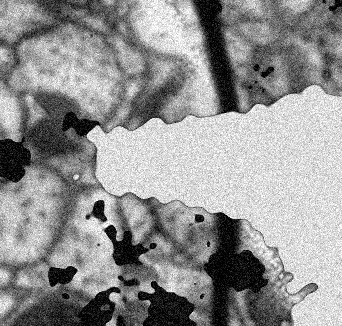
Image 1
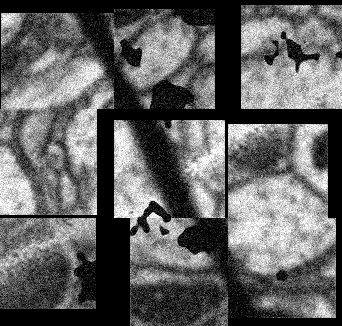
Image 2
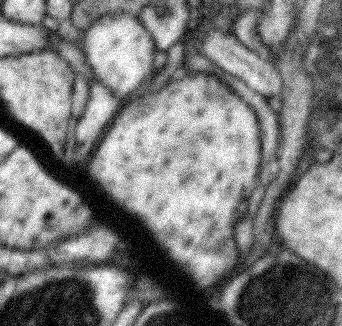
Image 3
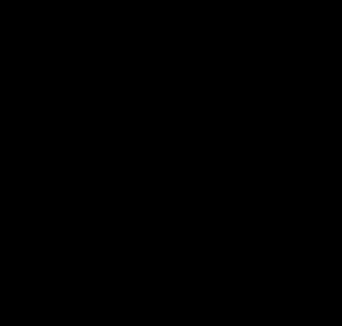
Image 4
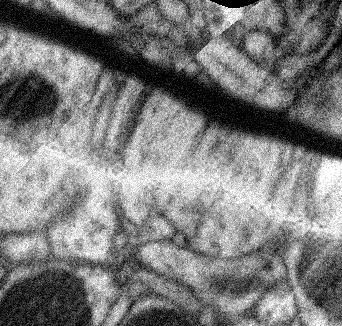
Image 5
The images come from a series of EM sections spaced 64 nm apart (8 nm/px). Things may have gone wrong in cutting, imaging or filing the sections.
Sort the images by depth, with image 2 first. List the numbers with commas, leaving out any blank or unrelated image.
2, 3, 5, 1

